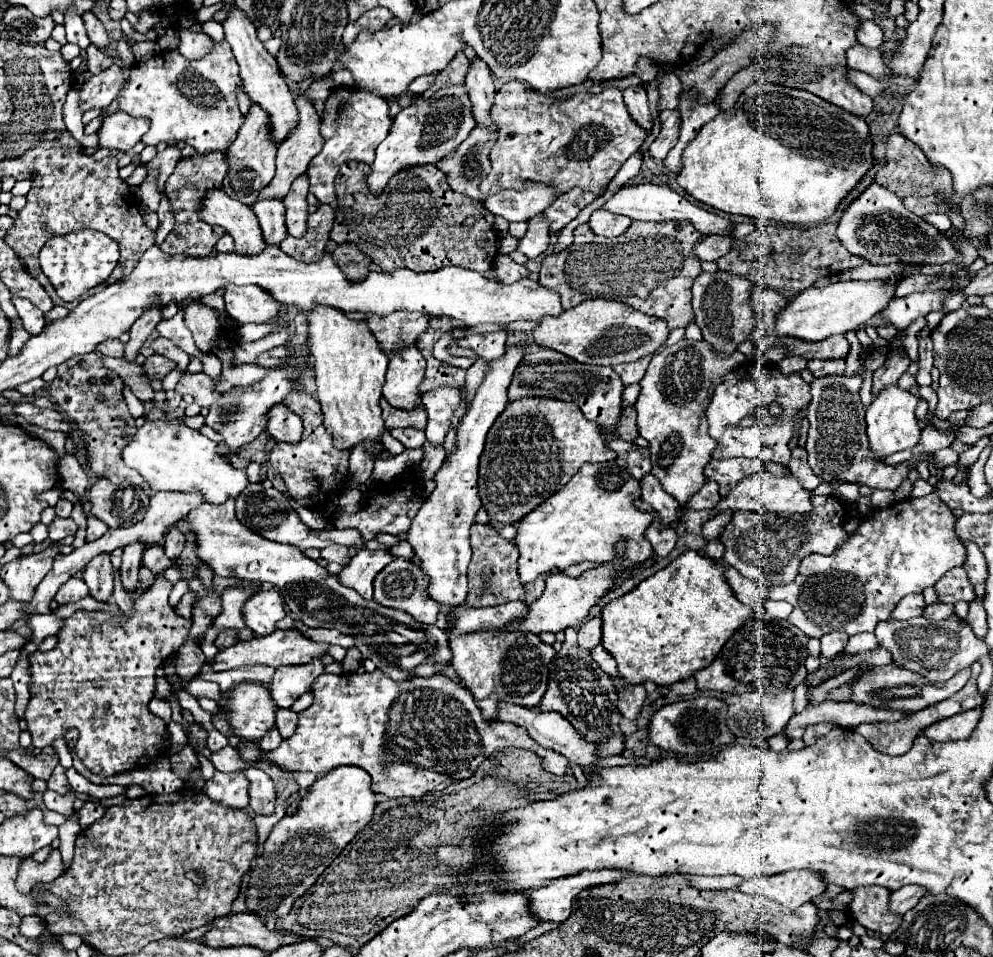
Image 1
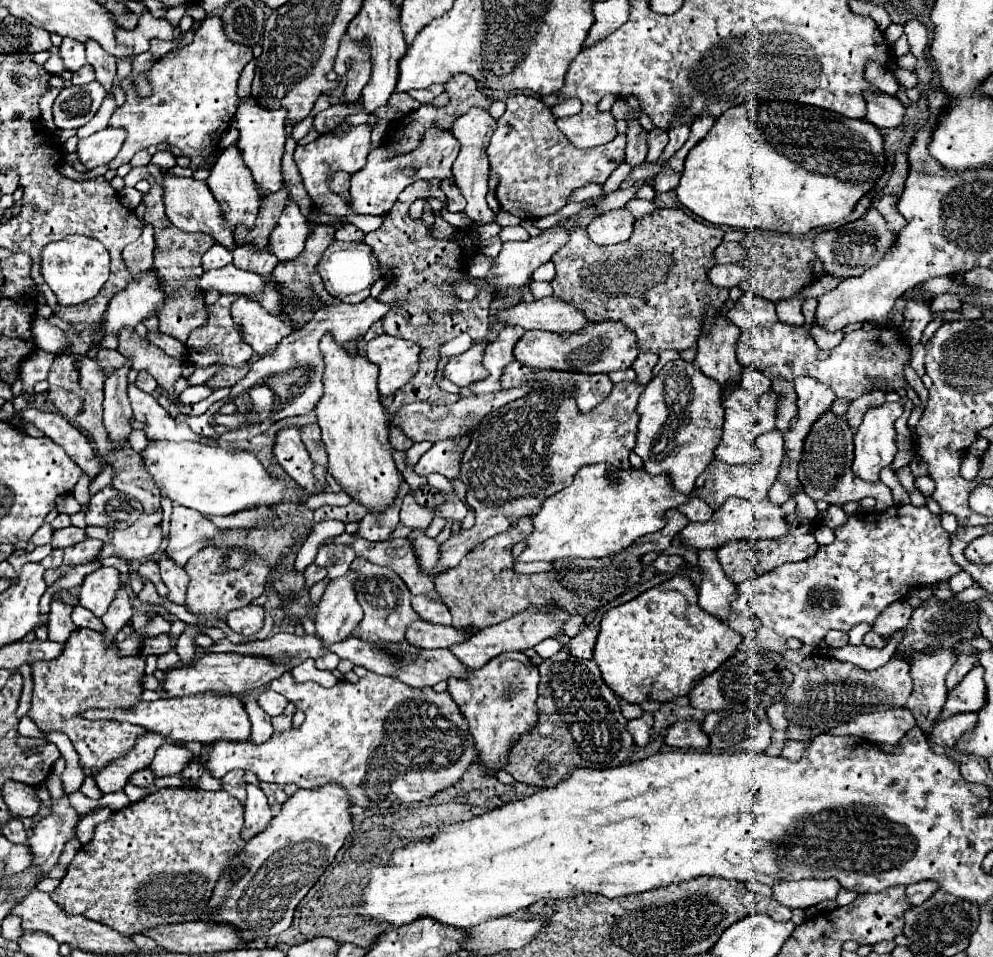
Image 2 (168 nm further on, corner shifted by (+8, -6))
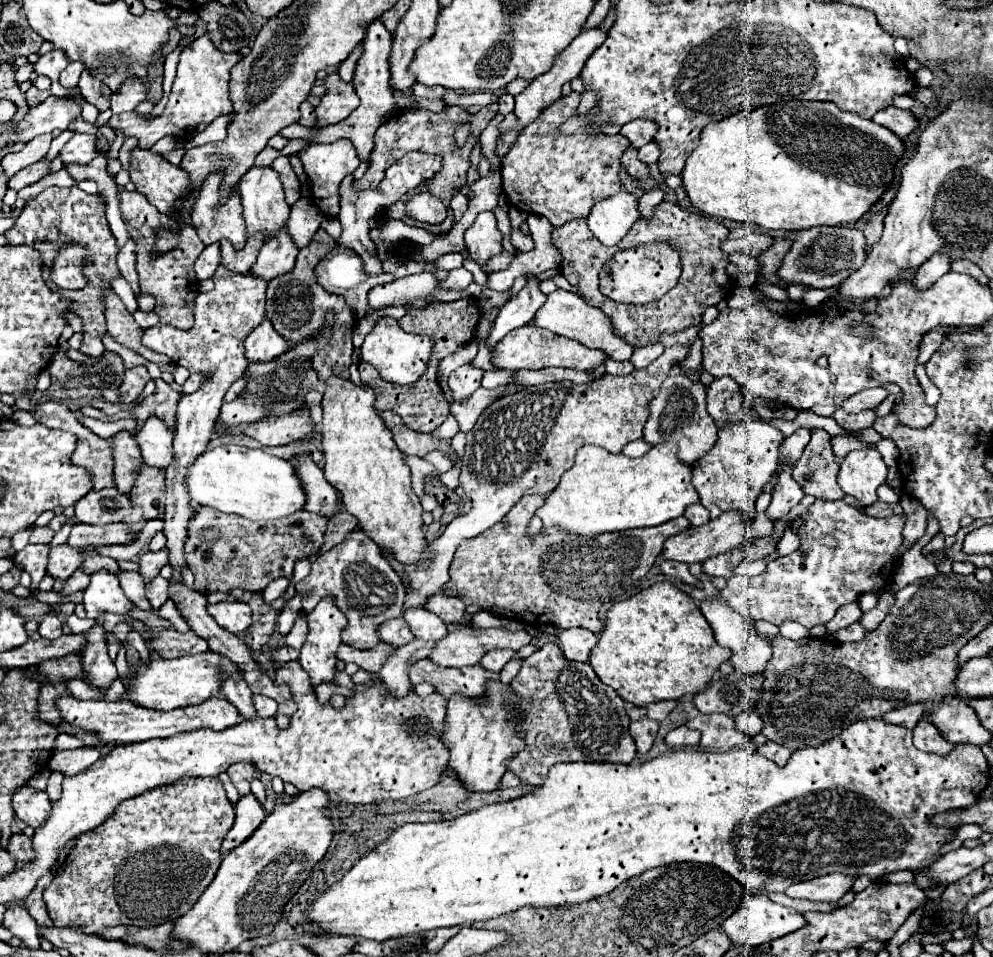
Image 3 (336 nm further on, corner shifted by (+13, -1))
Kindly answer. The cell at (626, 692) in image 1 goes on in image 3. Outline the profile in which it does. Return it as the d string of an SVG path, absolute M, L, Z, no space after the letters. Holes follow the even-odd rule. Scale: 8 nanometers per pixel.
M642 717L642 719L630 723L630 735L636 741L638 753L642 753L642 755L648 753L648 749L652 747L652 741L656 737L656 731L658 731L658 721L652 721L648 717Z

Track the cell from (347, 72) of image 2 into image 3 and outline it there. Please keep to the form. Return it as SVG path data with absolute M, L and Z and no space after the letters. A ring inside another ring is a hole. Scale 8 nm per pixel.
M330 73L322 81L322 85L326 87L326 93L322 97L322 103L316 107L316 117L318 117L316 127L338 123L358 107L358 95L354 91L352 81L346 83L340 79L338 73Z

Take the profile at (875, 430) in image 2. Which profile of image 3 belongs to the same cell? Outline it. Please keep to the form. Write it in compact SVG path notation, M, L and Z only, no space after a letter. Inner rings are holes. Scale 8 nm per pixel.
M874 447L850 451L838 473L838 483L844 493L854 495L862 507L876 501L876 489L886 481L886 463Z

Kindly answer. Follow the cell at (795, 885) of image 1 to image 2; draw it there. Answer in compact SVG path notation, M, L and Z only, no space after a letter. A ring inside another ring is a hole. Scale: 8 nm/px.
M799 880L773 886L773 898L787 908L811 908L823 900L835 900L841 890L837 880Z

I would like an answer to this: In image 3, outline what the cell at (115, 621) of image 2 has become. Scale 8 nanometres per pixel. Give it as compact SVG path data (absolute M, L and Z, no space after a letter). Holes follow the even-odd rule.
M102 613L96 619L96 625L88 633L84 633L88 643L86 643L86 649L82 653L86 681L98 689L106 689L116 679L116 667L106 651L106 637L104 637L106 629L102 627L104 615L106 613Z

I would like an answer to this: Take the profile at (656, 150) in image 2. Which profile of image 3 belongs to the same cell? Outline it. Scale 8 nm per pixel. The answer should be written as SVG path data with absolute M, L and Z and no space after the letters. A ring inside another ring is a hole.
M634 119L634 121L626 123L620 133L630 141L632 147L640 149L642 145L646 145L646 143L650 143L650 141L654 139L654 135L658 133L658 127L656 127L654 121L648 121L648 119Z

